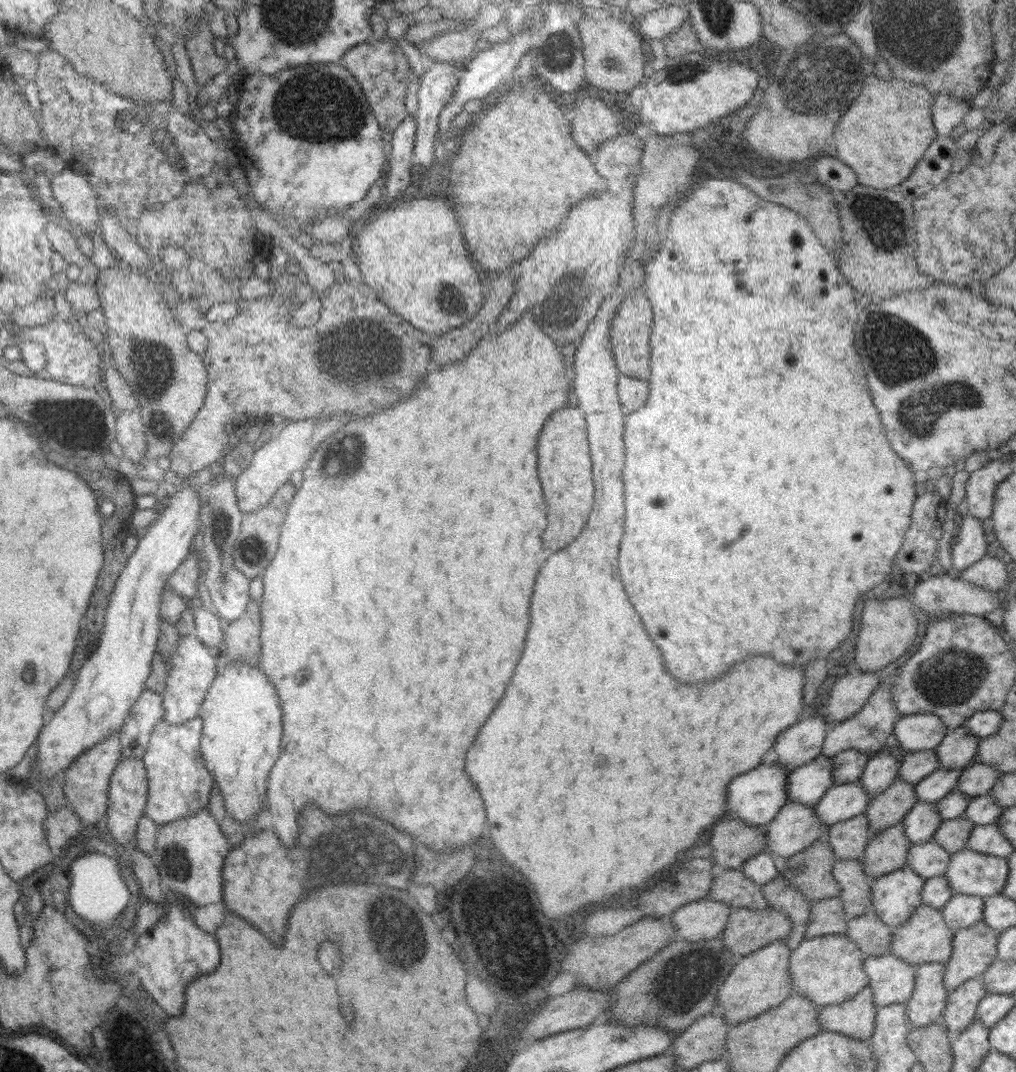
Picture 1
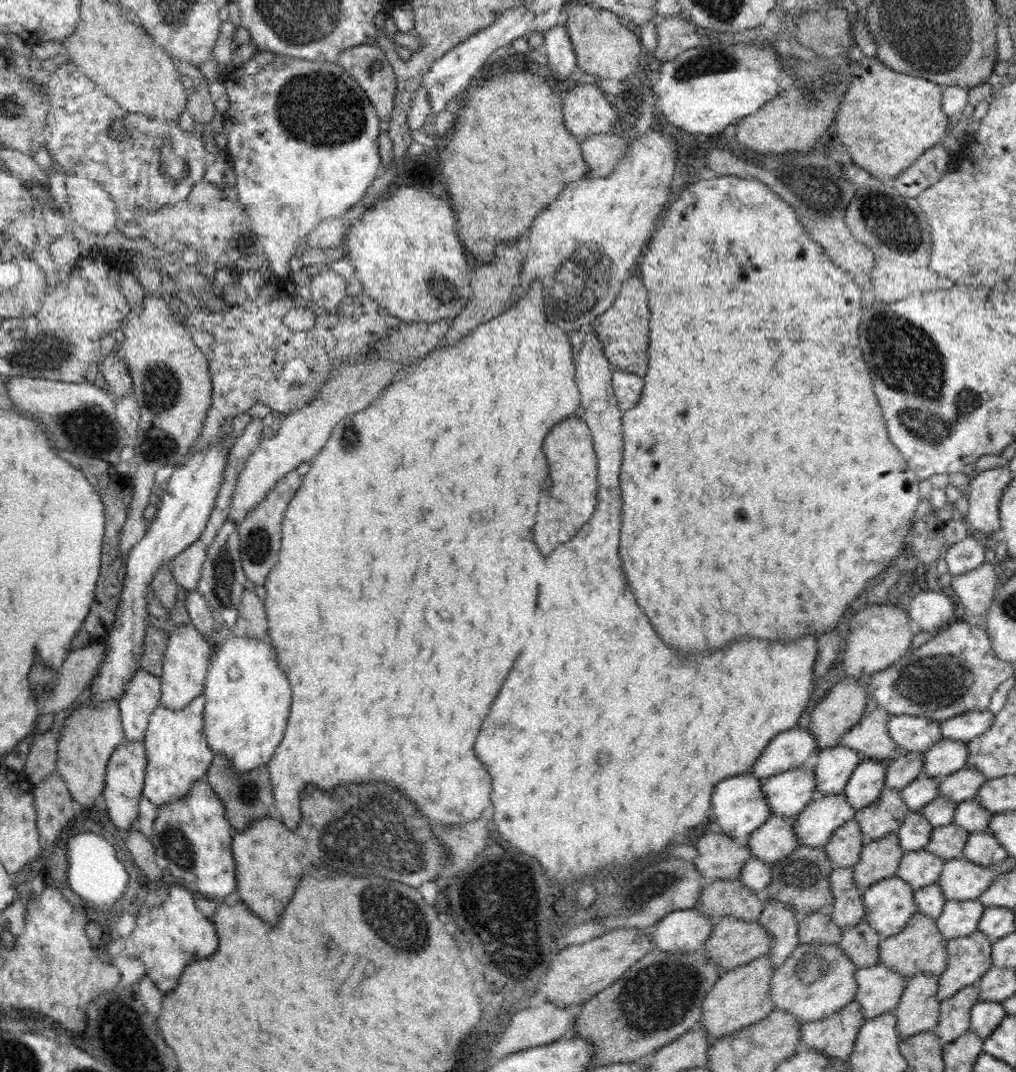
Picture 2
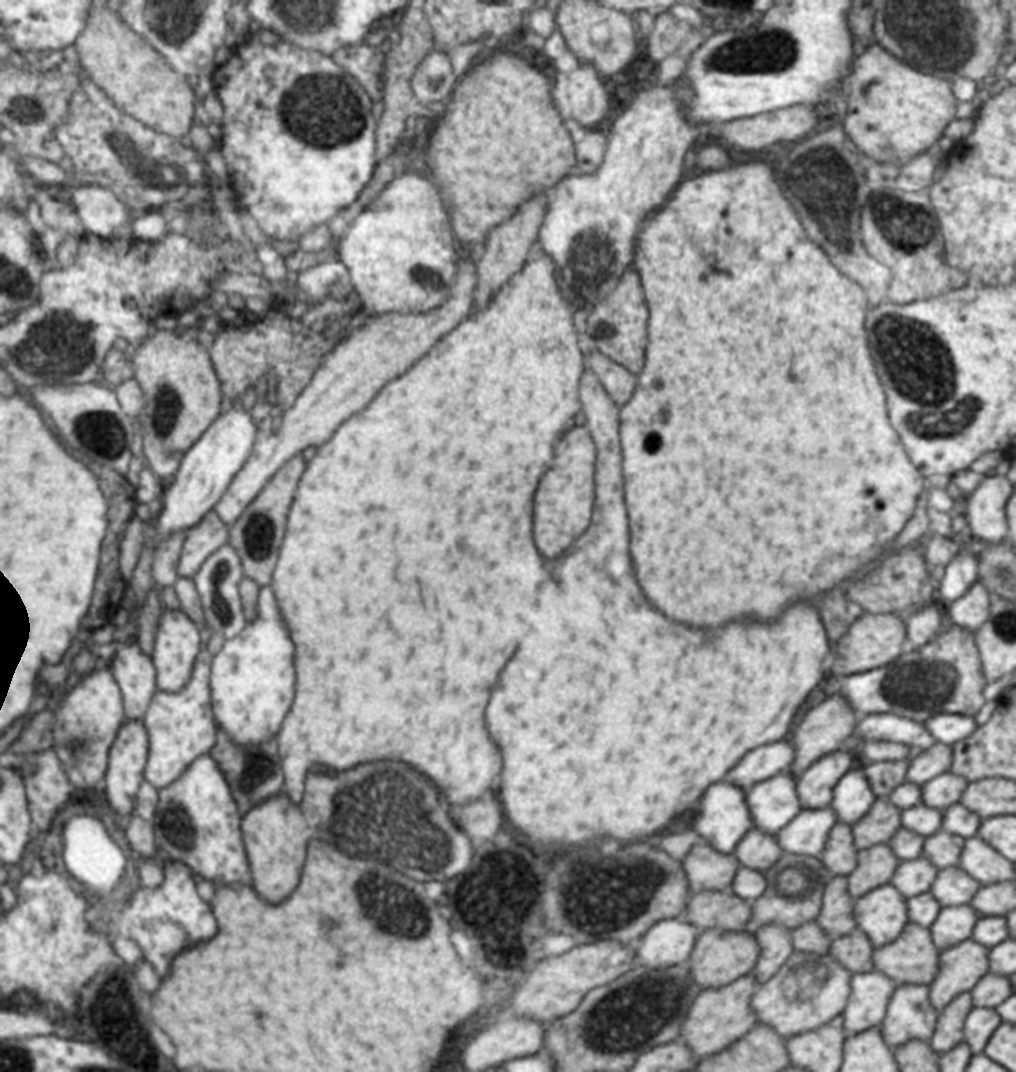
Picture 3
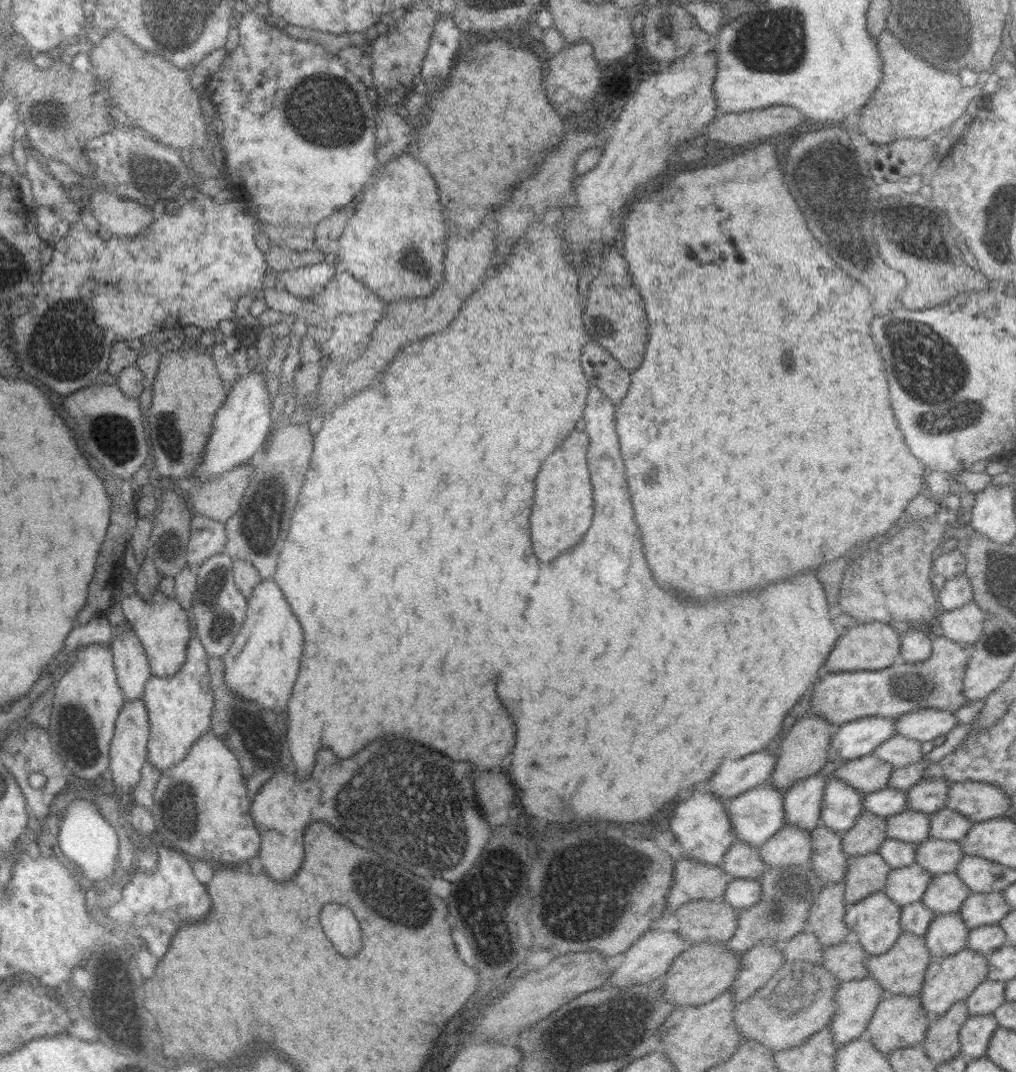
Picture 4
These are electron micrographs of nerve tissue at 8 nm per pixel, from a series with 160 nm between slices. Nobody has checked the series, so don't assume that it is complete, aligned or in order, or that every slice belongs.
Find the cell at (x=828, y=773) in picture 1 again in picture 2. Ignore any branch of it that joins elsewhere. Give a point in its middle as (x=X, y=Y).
(x=787, y=794)

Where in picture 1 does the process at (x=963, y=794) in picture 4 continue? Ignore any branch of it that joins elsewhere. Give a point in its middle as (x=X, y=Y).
(x=1012, y=790)

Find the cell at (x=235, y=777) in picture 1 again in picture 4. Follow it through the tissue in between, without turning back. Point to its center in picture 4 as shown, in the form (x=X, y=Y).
(x=266, y=655)

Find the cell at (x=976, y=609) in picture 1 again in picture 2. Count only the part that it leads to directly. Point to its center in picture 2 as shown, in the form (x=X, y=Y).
(x=931, y=610)

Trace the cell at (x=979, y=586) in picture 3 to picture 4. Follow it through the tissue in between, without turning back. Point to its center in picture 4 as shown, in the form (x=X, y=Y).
(x=965, y=625)

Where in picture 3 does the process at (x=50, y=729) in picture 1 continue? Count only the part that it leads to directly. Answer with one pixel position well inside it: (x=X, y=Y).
(x=206, y=470)

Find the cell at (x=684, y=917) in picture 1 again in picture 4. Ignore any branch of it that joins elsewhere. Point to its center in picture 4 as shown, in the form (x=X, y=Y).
(x=650, y=958)

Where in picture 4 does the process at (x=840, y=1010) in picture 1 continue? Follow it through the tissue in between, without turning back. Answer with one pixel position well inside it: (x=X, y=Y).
(x=813, y=1062)

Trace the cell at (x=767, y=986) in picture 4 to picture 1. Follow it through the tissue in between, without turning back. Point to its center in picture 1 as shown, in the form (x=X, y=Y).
(x=829, y=970)

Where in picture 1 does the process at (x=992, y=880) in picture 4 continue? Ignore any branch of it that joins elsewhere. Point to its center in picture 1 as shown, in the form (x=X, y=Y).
(x=986, y=840)

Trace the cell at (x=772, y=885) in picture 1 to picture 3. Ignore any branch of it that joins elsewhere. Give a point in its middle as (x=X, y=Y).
(x=774, y=941)

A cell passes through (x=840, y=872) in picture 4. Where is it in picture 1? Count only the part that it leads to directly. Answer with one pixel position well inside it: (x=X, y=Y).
(x=849, y=840)

